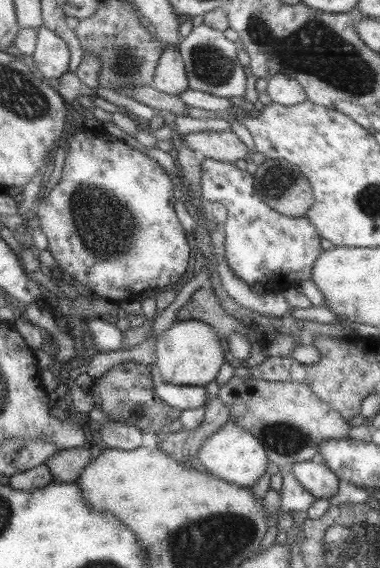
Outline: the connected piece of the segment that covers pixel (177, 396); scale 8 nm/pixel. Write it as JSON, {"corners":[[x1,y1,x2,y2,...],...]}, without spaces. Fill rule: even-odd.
{"corners":[[154,365,150,366,153,391,161,401,172,408,193,409,207,403,204,387,173,385,161,380,160,373]]}

